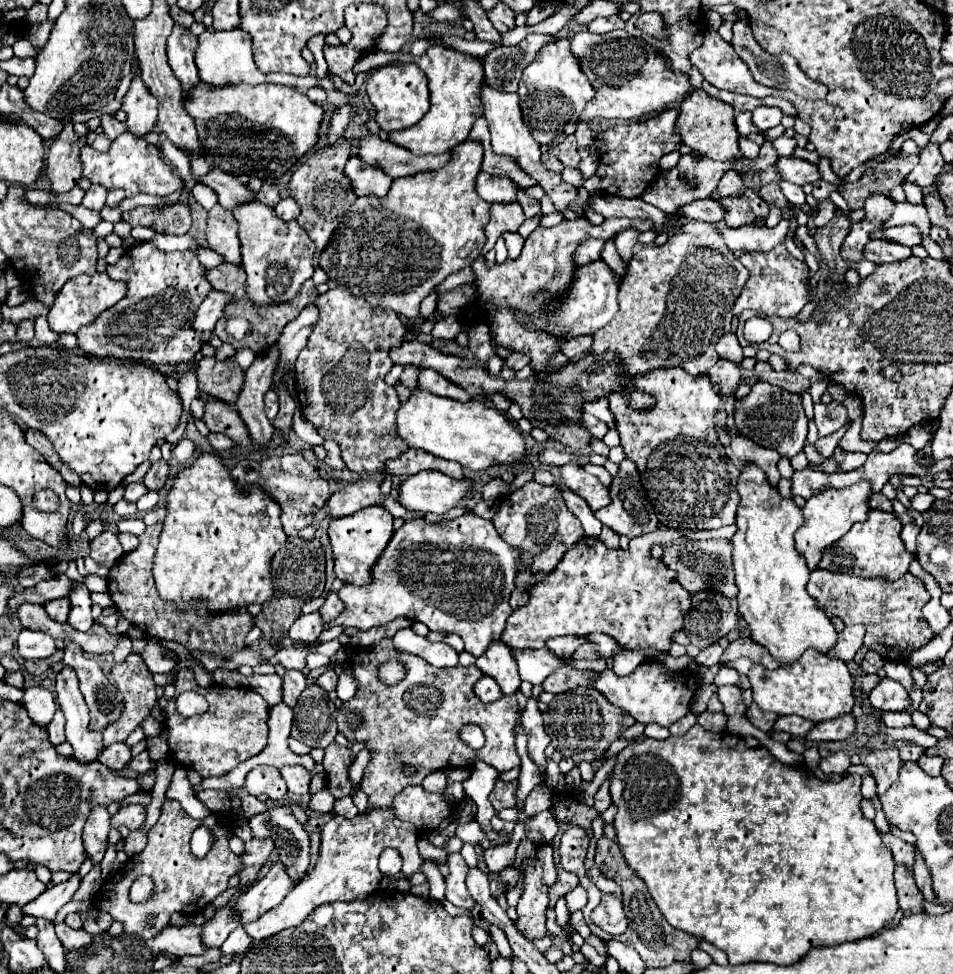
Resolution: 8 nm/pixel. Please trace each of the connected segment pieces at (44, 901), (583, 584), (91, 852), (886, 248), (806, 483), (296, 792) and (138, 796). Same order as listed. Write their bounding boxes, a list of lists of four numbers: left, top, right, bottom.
[[22,874,80,922],[504,530,690,652],[84,808,110,866],[864,240,912,262],[792,468,838,498],[280,766,310,798],[121,791,151,807]]

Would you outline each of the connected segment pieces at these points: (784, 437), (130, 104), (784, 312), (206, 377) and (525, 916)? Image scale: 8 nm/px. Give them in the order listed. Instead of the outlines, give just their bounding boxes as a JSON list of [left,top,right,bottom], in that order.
[[734,382,808,458],[122,76,158,138],[732,244,808,316],[198,356,244,404],[516,860,548,940]]

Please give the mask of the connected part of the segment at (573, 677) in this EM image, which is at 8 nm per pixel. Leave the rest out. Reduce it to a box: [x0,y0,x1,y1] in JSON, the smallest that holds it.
[542,666,596,695]

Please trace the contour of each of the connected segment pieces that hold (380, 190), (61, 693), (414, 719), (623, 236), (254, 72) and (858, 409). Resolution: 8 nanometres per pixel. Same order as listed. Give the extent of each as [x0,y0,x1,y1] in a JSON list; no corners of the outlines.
[[344,156,392,198],[56,666,104,764],[336,638,520,808],[614,232,638,266],[194,28,335,91],[844,394,862,424]]

